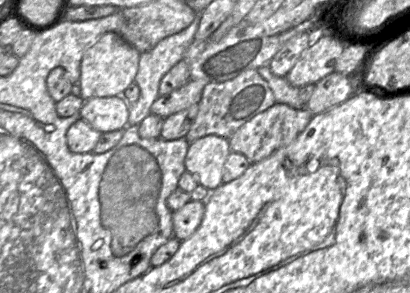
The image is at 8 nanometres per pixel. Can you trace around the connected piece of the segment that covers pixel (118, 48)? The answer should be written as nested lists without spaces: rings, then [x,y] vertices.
[[[108,32],[83,53],[79,86],[81,98],[122,96],[124,90],[134,82],[140,53],[116,32]]]

